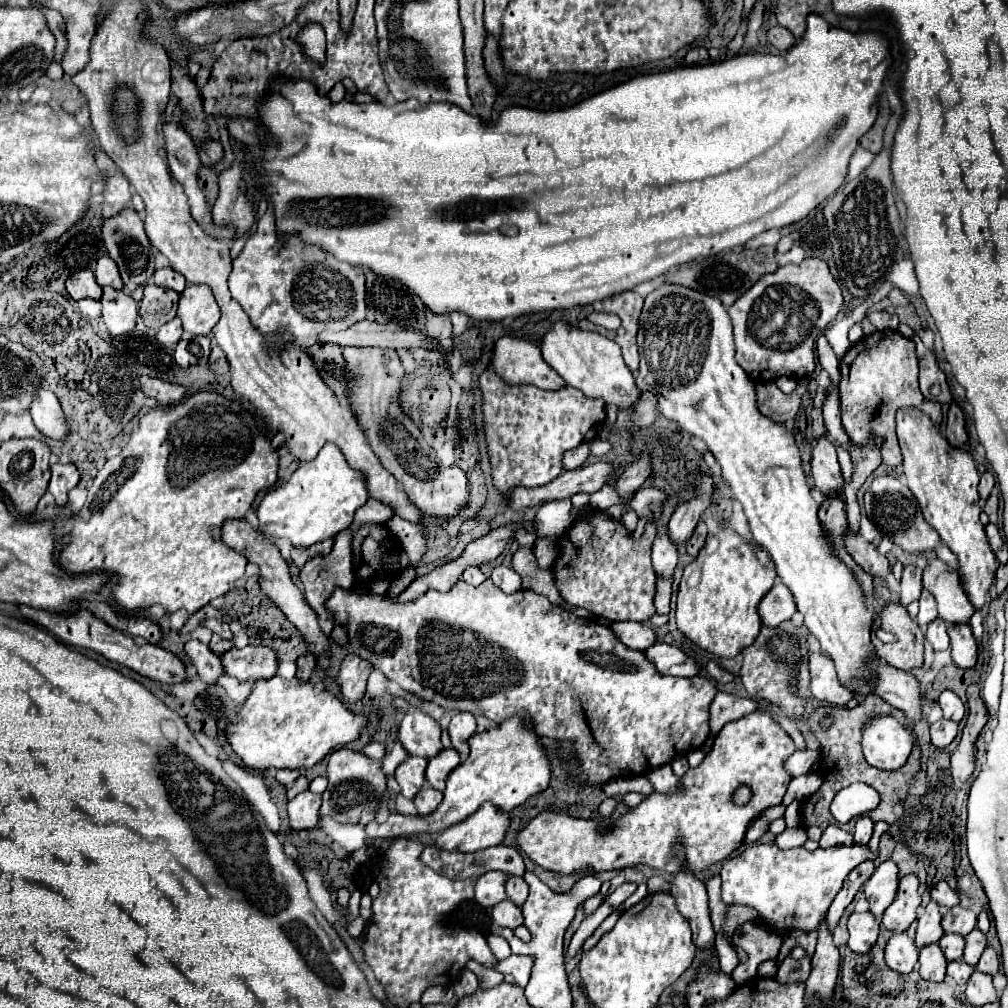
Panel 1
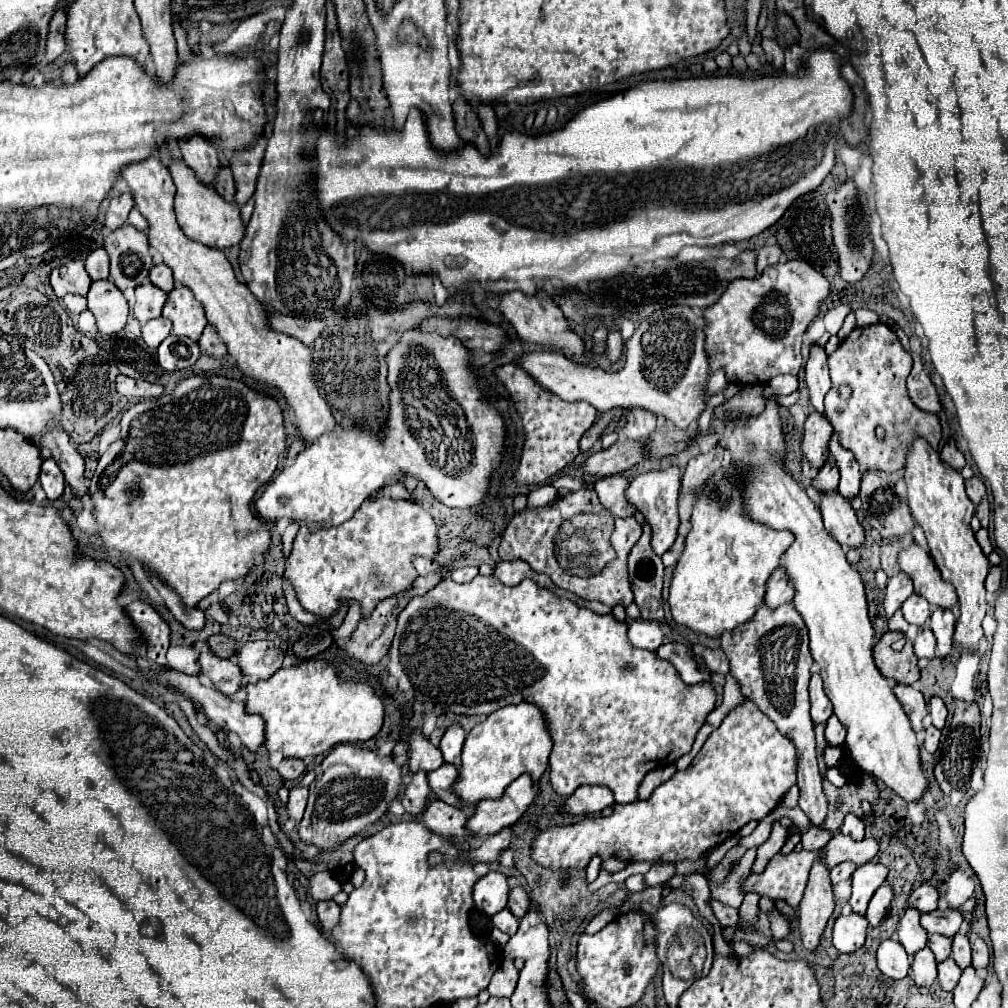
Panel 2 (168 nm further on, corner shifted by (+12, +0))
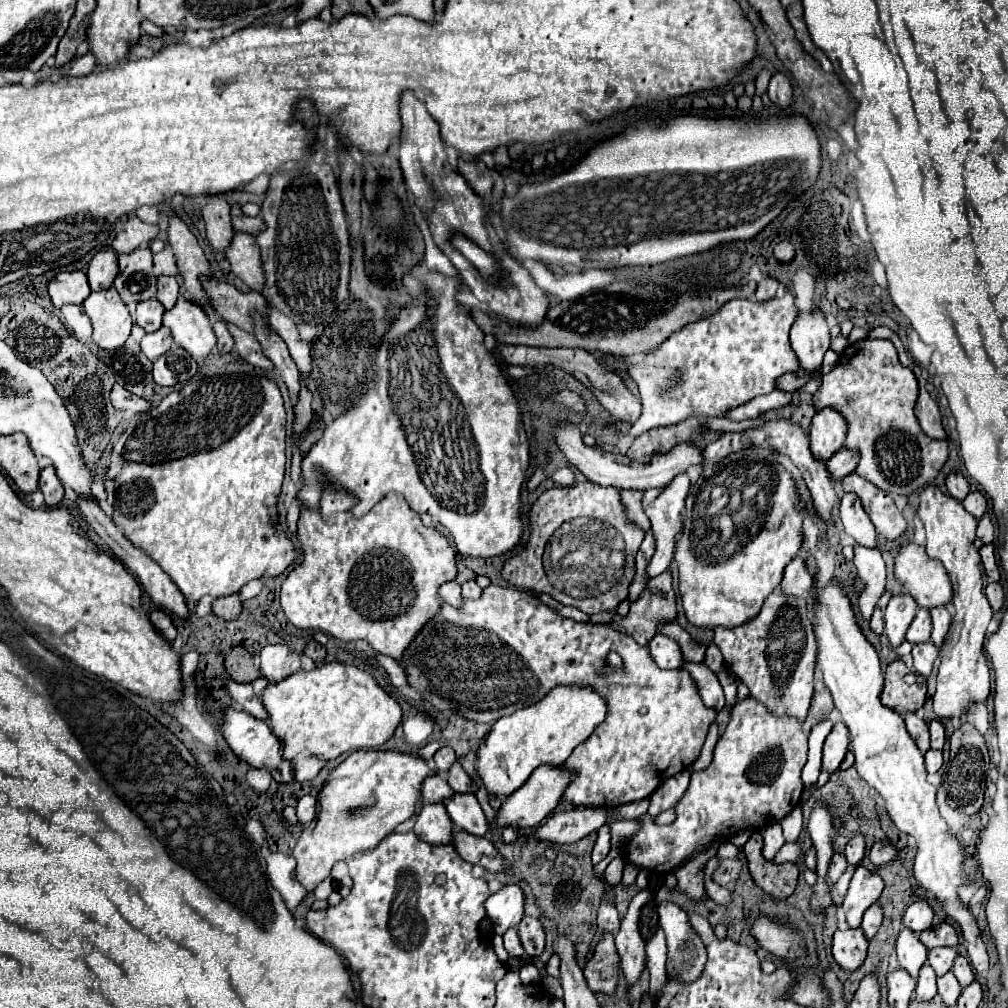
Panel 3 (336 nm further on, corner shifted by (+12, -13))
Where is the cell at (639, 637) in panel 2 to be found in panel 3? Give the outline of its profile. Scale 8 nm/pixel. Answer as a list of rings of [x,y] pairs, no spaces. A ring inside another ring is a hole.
[[[656,635],[650,641],[648,649],[660,669],[680,669],[684,665],[680,645],[666,635]]]

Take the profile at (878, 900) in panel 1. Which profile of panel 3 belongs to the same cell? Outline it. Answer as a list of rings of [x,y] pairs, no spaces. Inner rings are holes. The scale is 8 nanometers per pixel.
[[[864,865],[856,867],[854,877],[850,881],[850,887],[848,887],[848,893],[840,905],[846,913],[846,921],[850,927],[860,927],[864,911],[872,903],[878,901],[882,889],[884,889],[884,883],[876,873],[872,873]]]

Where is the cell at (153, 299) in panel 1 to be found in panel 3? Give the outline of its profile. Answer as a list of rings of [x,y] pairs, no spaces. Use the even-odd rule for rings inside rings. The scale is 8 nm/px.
[[[158,299],[142,301],[142,303],[138,303],[138,309],[136,309],[136,323],[146,333],[158,331],[162,327],[162,313],[164,313],[164,307]]]

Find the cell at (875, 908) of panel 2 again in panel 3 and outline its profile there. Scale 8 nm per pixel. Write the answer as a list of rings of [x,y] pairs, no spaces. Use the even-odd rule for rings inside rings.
[[[874,903],[872,907],[866,909],[864,919],[862,919],[862,925],[860,925],[862,931],[864,931],[864,935],[866,935],[866,939],[872,939],[876,935],[880,923],[882,923],[882,909],[880,909],[878,903]]]

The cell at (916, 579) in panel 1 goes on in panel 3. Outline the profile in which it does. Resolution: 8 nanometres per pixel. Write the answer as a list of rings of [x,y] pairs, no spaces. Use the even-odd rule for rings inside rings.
[[[908,593],[894,595],[894,599],[890,599],[888,607],[884,609],[884,621],[886,621],[884,631],[892,647],[898,647],[906,639],[906,629],[910,627],[916,615],[916,609],[918,605]]]

